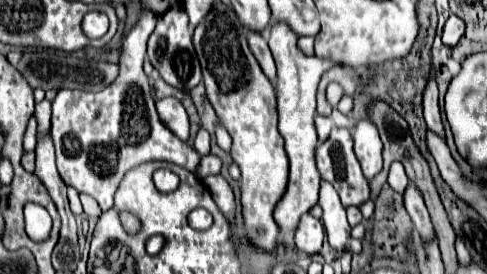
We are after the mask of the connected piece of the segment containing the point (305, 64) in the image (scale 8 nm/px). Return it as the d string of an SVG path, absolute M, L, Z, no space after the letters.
M284 21L272 23L268 45L270 45L270 51L274 55L276 69L278 69L278 83L276 83L278 131L286 141L286 153L290 159L288 187L286 187L282 199L276 203L274 221L280 229L282 245L296 249L294 233L298 229L298 221L304 213L308 213L318 203L318 191L320 191L320 181L322 181L320 171L316 167L316 147L318 147L318 135L316 135L316 127L314 127L316 89L318 89L322 73L328 71L334 63L330 59L304 55L302 49L298 47L298 35Z

